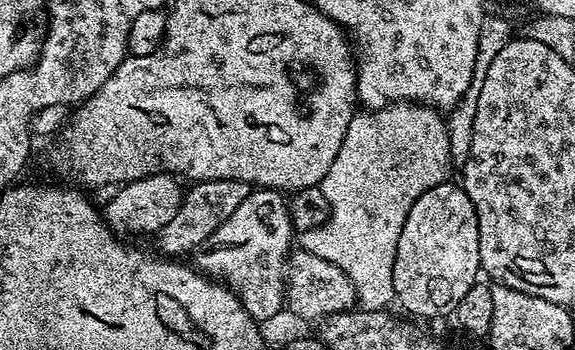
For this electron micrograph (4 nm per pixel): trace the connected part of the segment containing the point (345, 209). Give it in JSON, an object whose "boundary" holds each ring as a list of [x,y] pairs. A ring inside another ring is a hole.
{"boundary":[[[395,102],[386,105],[385,108],[359,111],[352,118],[352,122],[348,126],[348,134],[344,134],[344,142],[340,142],[340,150],[336,154],[336,158],[332,162],[328,174],[322,180],[321,187],[325,198],[328,200],[330,218],[325,227],[301,233],[300,244],[302,240],[303,246],[306,247],[303,249],[309,255],[320,258],[324,262],[332,262],[332,266],[340,266],[340,270],[344,270],[344,274],[348,274],[348,278],[354,284],[354,288],[357,289],[361,305],[365,309],[386,310],[391,307],[390,303],[392,305],[395,303],[394,263],[396,262],[396,242],[400,242],[400,230],[404,230],[404,222],[408,218],[408,214],[415,202],[425,192],[432,190],[437,184],[447,183],[449,176],[446,175],[450,172],[450,132],[446,129],[442,116],[443,113],[433,106],[415,104],[413,102]]]}

